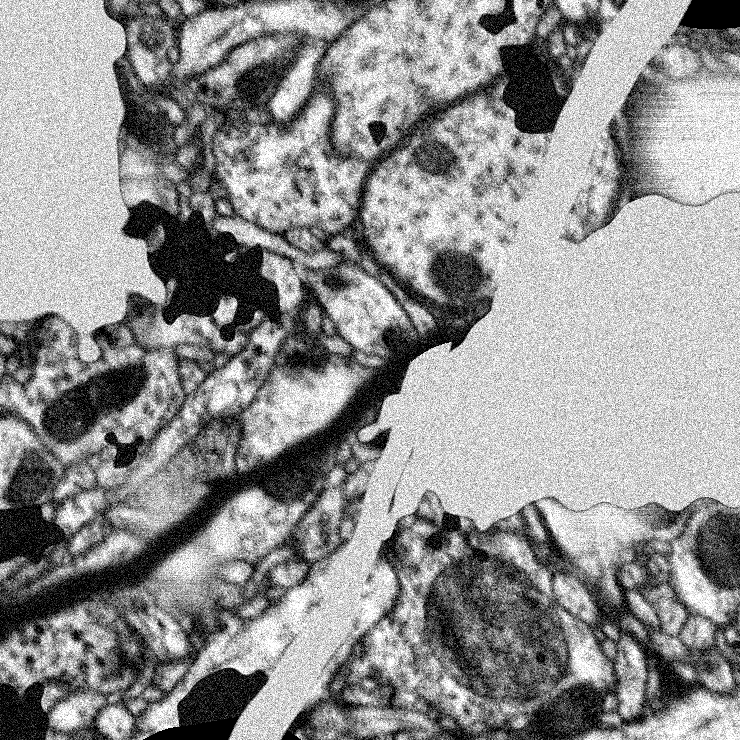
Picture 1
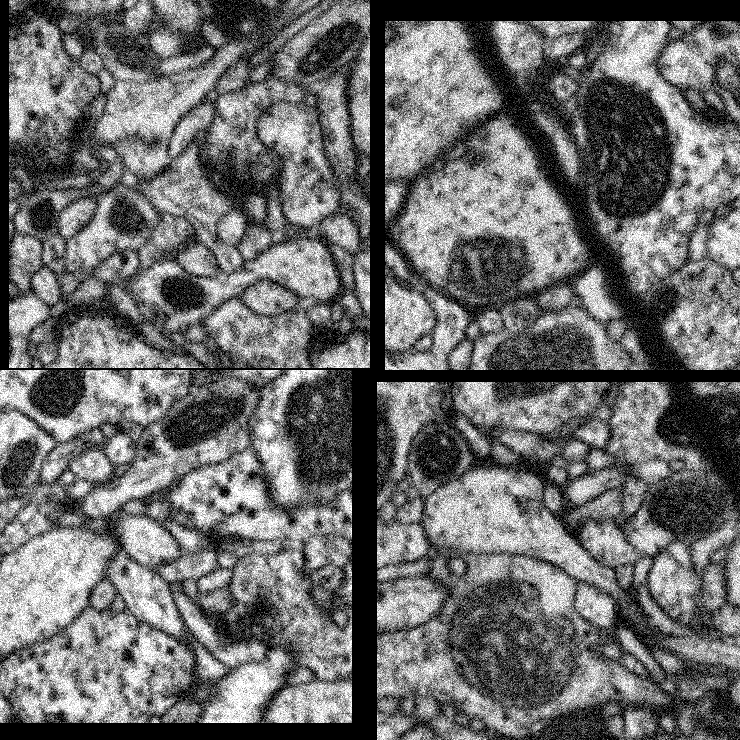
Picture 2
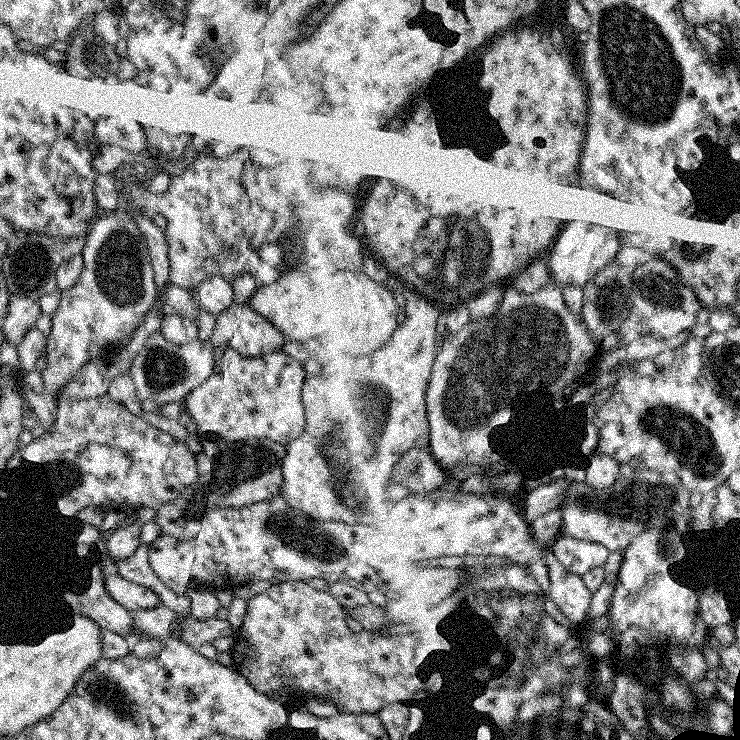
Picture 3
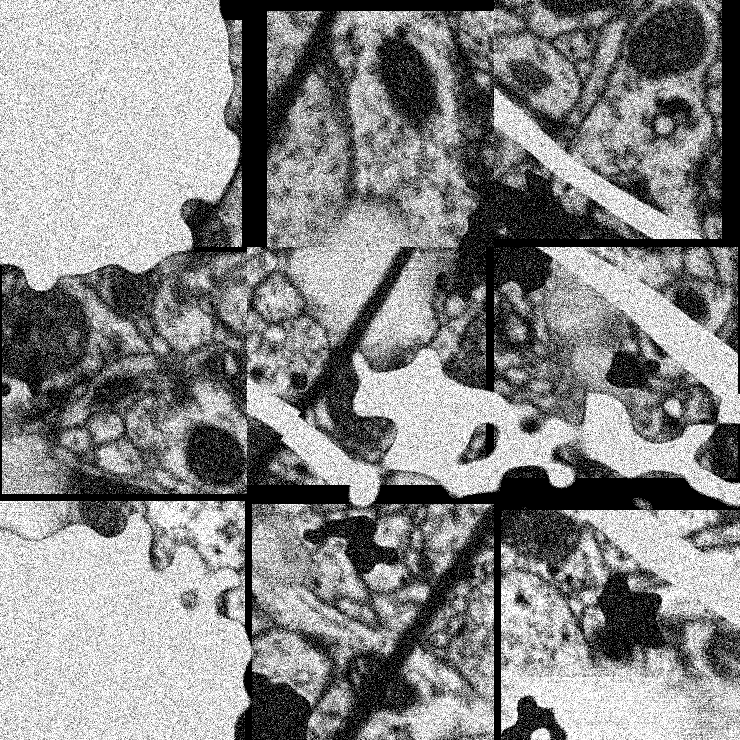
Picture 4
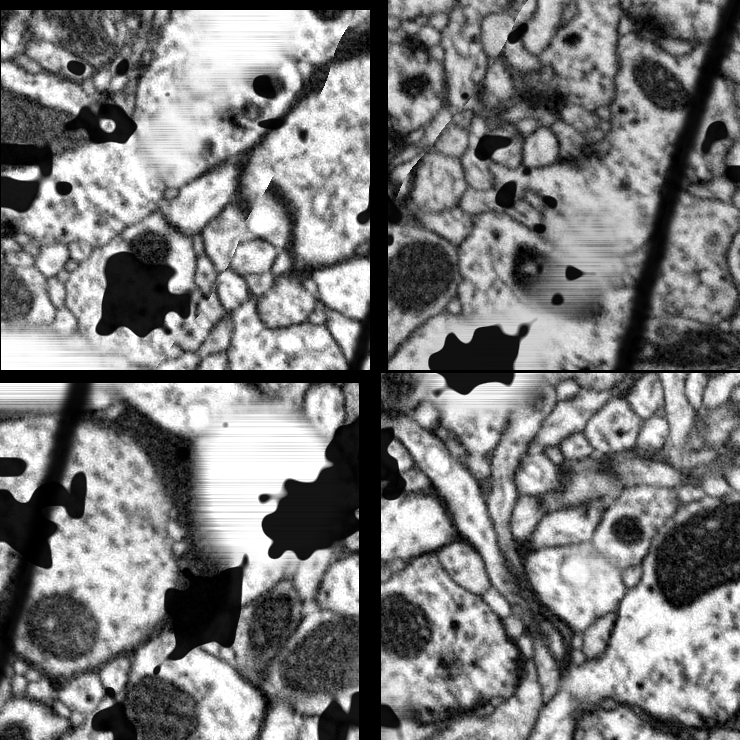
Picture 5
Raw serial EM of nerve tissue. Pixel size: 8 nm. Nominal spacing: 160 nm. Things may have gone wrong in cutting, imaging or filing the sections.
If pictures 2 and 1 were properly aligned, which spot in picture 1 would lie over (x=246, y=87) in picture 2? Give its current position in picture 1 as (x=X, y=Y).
(x=207, y=103)

